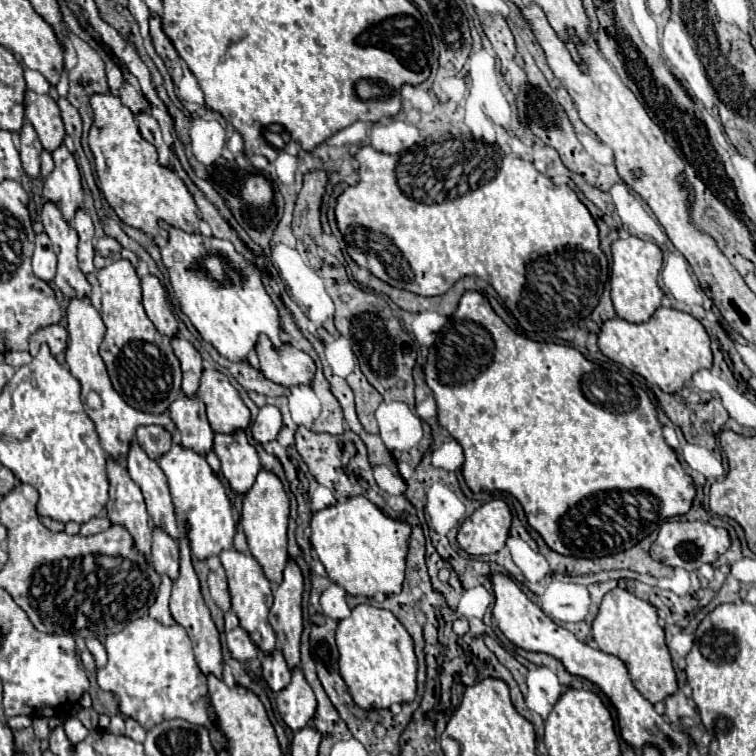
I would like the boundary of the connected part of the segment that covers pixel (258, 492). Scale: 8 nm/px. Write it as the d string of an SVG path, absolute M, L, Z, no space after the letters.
M260 471L256 477L256 483L244 497L244 509L242 509L242 527L246 533L248 541L248 551L250 555L260 563L264 577L278 585L282 583L282 571L288 565L288 539L286 539L286 527L288 527L288 513L290 513L290 503L284 493L284 487L280 479L274 473Z

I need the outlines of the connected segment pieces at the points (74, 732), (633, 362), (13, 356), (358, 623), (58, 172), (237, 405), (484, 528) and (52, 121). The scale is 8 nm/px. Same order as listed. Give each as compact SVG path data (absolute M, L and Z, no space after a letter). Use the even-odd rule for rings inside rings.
M68 719L64 723L64 731L66 731L66 735L68 735L68 739L72 743L78 743L78 741L82 741L88 735L88 729L80 723L80 719Z
M658 307L646 323L630 323L620 317L604 321L598 335L598 347L608 359L642 375L648 383L658 385L664 393L682 389L698 369L712 367L710 339L704 325L692 315L672 307Z
M6 353L6 355L4 355L4 361L6 361L8 365L12 365L12 367L18 369L18 367L30 363L32 357L30 357L30 353Z
M356 605L352 615L336 629L340 651L340 675L348 685L354 703L362 709L386 709L392 703L406 703L416 697L416 655L408 631L386 609Z
M64 145L52 153L52 159L56 167L50 177L44 179L44 199L52 201L60 209L64 221L72 223L74 213L84 205L80 169Z
M214 369L202 373L198 397L206 405L208 421L214 433L234 433L246 429L250 423L250 411L242 403L238 391L232 387L226 375Z
M500 499L484 503L476 509L458 531L458 545L468 555L490 555L504 547L512 513Z
M26 93L26 119L36 129L42 147L52 153L64 141L64 123L60 117L60 109L48 95Z

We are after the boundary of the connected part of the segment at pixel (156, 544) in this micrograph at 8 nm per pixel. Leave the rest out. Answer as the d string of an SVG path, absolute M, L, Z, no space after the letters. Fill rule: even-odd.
M154 529L152 539L152 563L158 575L168 575L172 581L178 579L178 565L180 565L180 553L174 539L170 539L166 533Z

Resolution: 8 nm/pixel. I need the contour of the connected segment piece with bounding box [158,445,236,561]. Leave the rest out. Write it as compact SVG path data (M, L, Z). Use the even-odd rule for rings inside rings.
M174 445L162 459L158 459L158 465L164 471L170 485L176 519L180 523L188 523L186 539L190 543L192 555L204 561L212 555L218 555L224 549L230 549L236 533L236 523L232 519L232 505L226 497L224 485L212 473L206 459L196 451L188 451L182 449L180 445Z

